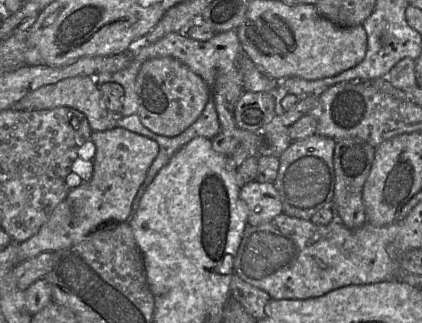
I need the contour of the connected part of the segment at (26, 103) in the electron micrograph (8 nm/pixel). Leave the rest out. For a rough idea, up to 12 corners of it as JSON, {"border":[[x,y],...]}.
{"border":[[94,77],[44,85],[16,104],[22,111],[70,107],[93,131],[116,128]]}

